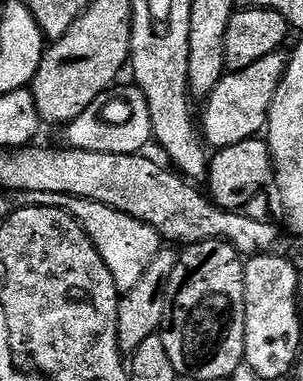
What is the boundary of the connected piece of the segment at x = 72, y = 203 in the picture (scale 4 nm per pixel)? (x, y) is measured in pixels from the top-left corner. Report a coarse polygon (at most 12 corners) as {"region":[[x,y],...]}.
{"region":[[39,195],[68,213],[131,291],[159,254],[157,230],[70,195]]}

